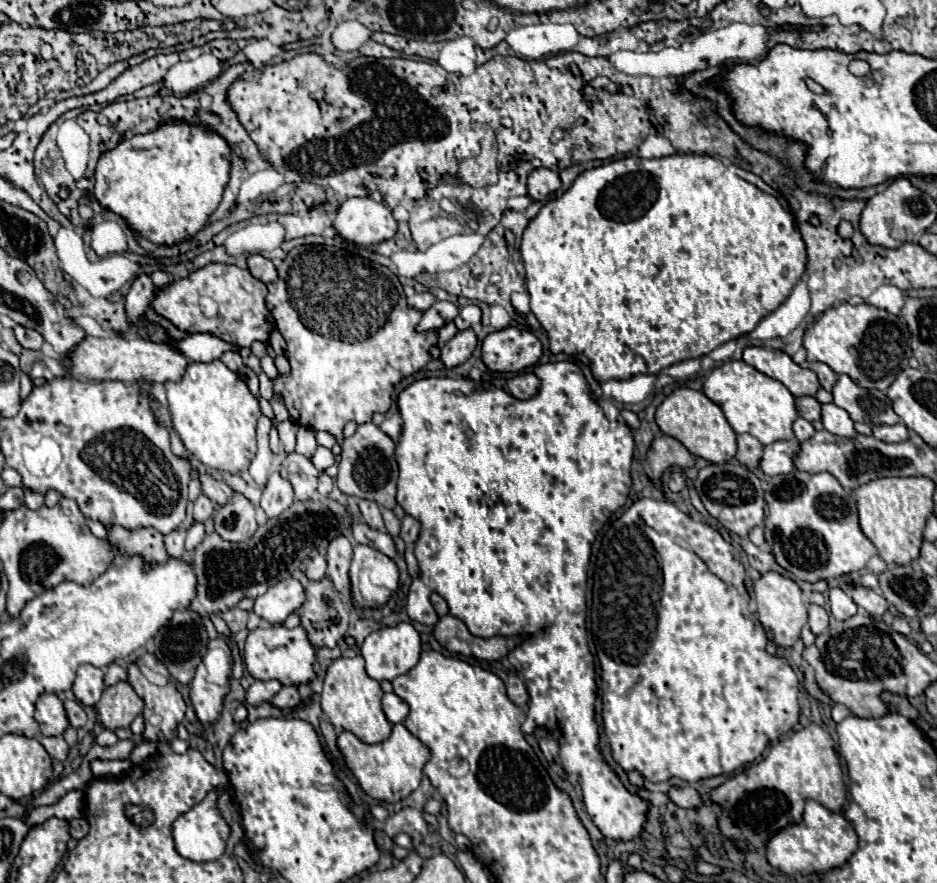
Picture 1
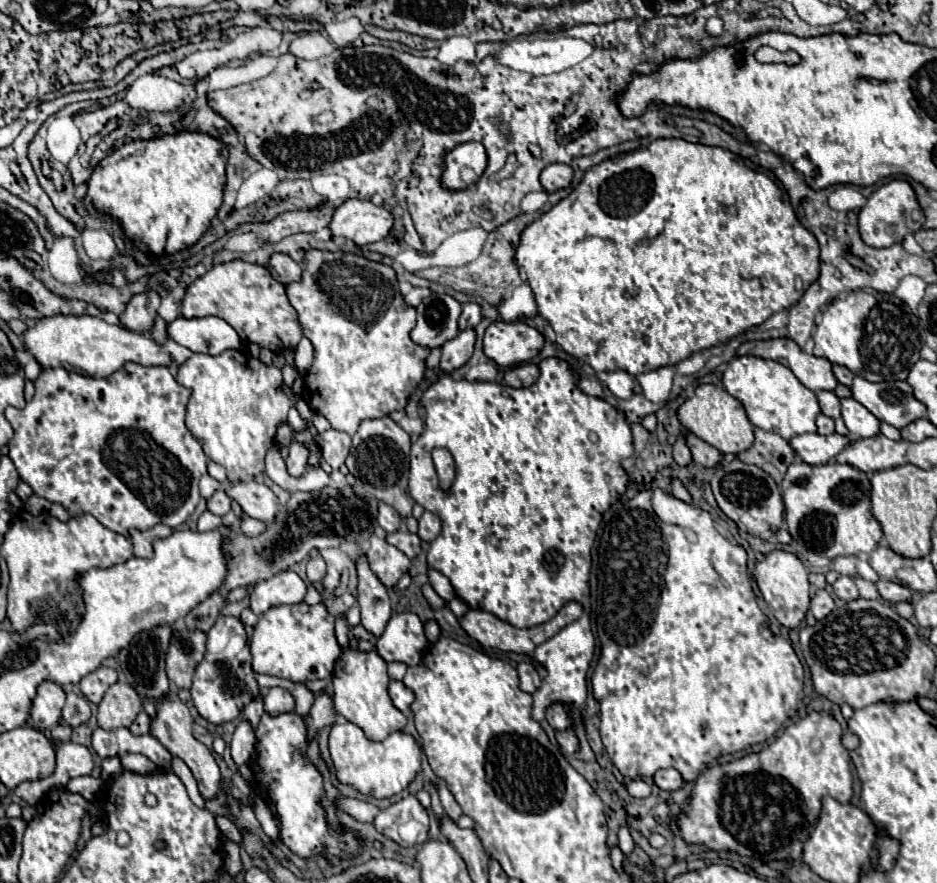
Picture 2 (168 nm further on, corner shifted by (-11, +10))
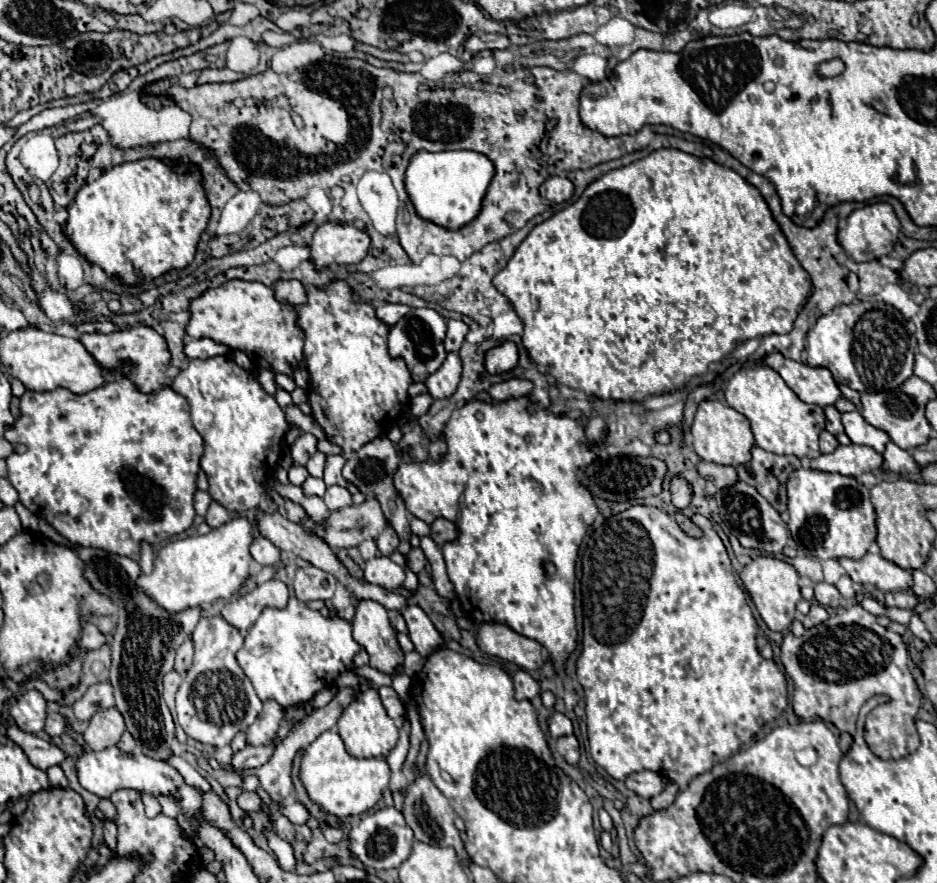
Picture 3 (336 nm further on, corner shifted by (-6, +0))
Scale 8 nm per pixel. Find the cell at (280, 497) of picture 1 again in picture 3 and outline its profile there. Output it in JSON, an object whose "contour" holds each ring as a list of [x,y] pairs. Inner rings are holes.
{"contour":[[[308,432],[300,434],[300,436],[294,440],[294,444],[292,444],[292,458],[294,458],[296,466],[306,466],[308,458],[318,450],[316,444],[318,444],[316,436],[312,436],[312,434],[308,434]]]}

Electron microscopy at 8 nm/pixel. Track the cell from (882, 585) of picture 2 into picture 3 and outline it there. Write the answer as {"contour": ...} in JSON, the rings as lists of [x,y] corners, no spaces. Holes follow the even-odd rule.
{"contour":[[[892,590],[892,592],[886,592],[886,602],[884,604],[914,610],[918,606],[918,596],[912,590]]]}

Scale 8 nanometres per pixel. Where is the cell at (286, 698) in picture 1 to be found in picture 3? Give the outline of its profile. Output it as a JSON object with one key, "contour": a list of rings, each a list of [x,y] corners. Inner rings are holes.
{"contour":[[[274,700],[264,702],[264,708],[258,714],[256,722],[246,730],[246,744],[250,746],[266,744],[276,734],[282,718],[284,718],[284,710]]]}

